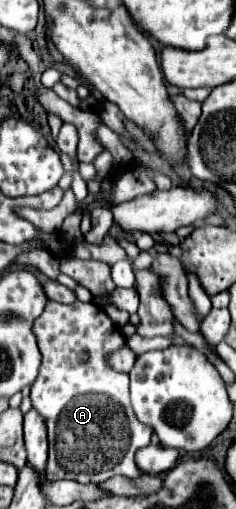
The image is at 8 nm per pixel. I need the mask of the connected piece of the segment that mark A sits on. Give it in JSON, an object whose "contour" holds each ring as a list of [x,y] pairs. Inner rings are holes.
{"contour":[[[50,300],[44,312],[34,320],[32,330],[34,330],[34,336],[38,340],[38,348],[42,354],[42,366],[30,390],[30,398],[32,398],[34,410],[42,416],[46,430],[48,430],[50,456],[48,456],[48,466],[46,466],[46,478],[54,478],[54,480],[70,478],[80,484],[98,484],[118,474],[128,476],[128,478],[140,478],[142,470],[146,470],[146,474],[162,474],[176,464],[180,452],[174,448],[166,448],[162,444],[150,444],[152,428],[142,424],[136,418],[132,404],[130,404],[128,374],[116,372],[108,364],[108,356],[120,350],[126,344],[126,338],[122,330],[106,316],[106,312],[98,304],[94,302],[60,304],[60,302]]]}

